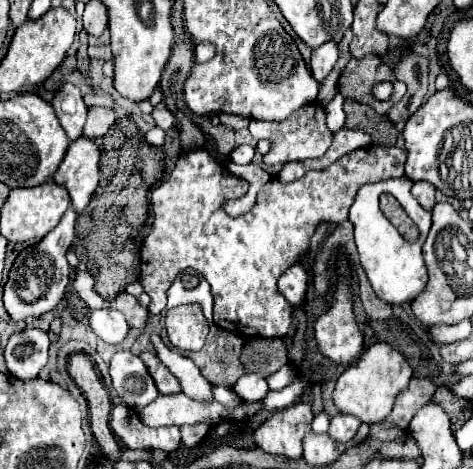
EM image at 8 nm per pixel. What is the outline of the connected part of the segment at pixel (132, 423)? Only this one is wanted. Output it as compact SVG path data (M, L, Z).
M116 405L110 413L110 425L114 435L128 449L160 449L176 451L180 447L180 429L178 427L146 427L134 411L128 411L126 405Z

